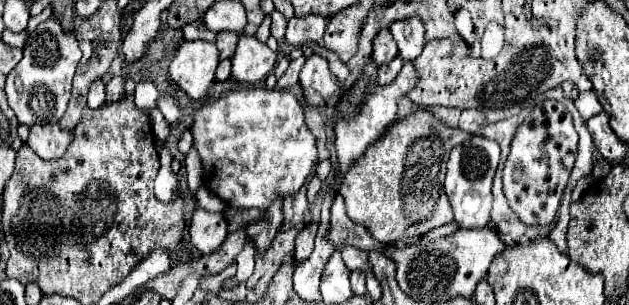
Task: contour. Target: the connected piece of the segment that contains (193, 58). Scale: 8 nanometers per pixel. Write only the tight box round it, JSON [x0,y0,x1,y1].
[169,41,217,99]

